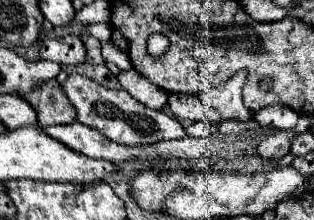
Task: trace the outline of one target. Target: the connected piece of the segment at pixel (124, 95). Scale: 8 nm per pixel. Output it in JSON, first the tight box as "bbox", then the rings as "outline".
{"bbox":[61,73,185,145],"outline":[[[71,73],[61,87],[63,87],[63,93],[67,95],[69,103],[77,111],[77,121],[91,129],[97,129],[109,141],[115,141],[121,145],[153,145],[153,143],[159,143],[165,139],[183,139],[185,137],[185,129],[181,127],[181,123],[175,117],[141,105],[125,89],[119,89],[119,91],[107,89],[79,73]]]}

